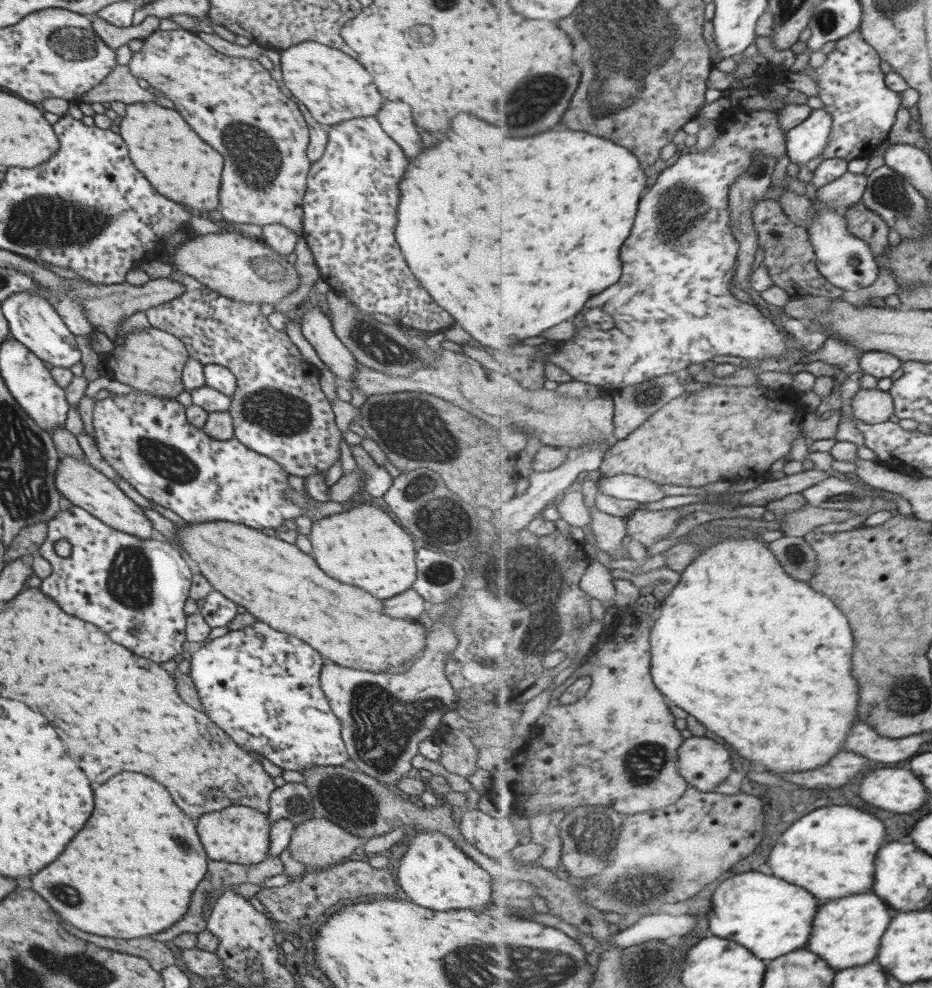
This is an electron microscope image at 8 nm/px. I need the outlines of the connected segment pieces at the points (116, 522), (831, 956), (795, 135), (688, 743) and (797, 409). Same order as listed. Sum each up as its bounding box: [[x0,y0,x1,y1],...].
[[54,455,157,540],[809,894,893,970],[788,108,832,168],[677,736,735,792],[599,385,807,486]]

